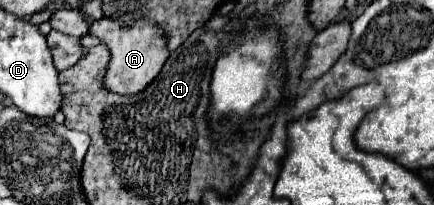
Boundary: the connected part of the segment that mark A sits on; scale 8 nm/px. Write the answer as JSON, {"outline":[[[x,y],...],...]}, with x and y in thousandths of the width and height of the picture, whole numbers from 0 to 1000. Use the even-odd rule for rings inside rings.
{"outline":[[[228,93],[210,122],[205,161],[224,190],[233,190],[237,220],[251,229],[256,288],[237,366],[237,424],[251,424],[251,444],[302,463],[329,444],[371,346],[380,288],[389,278],[376,151],[362,112],[348,102],[311,102],[306,122],[283,122],[260,93]]]}

